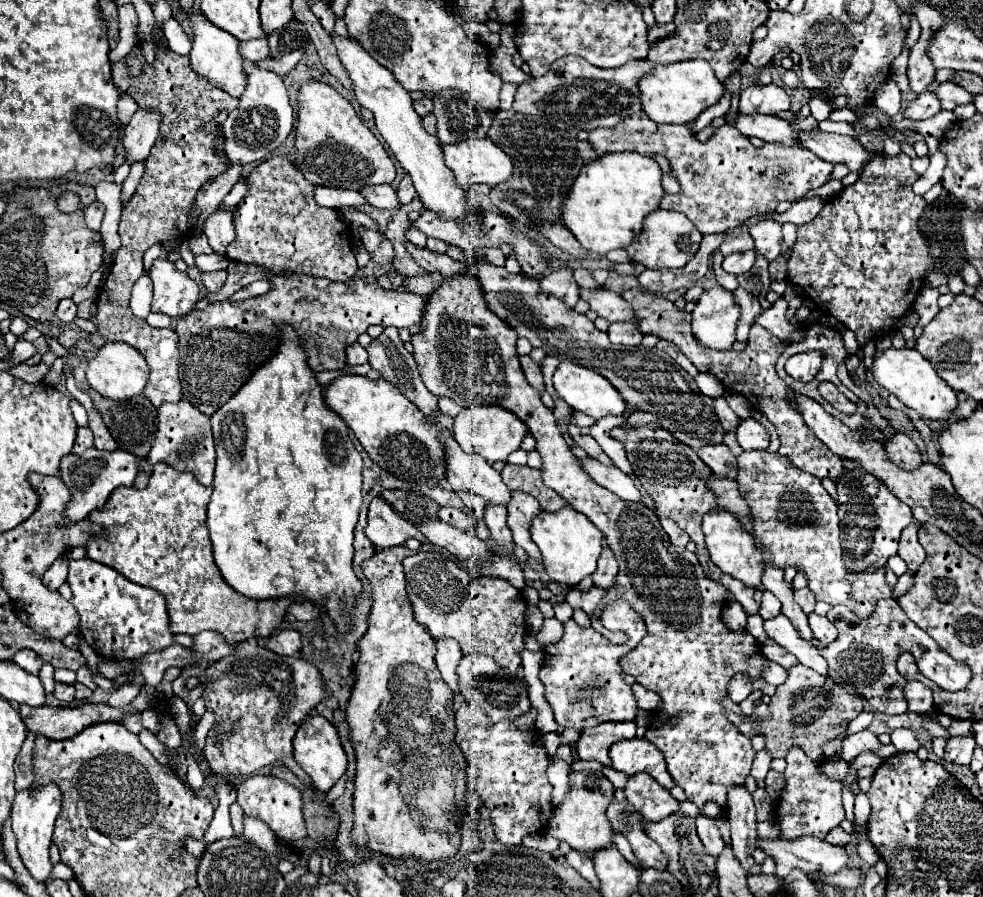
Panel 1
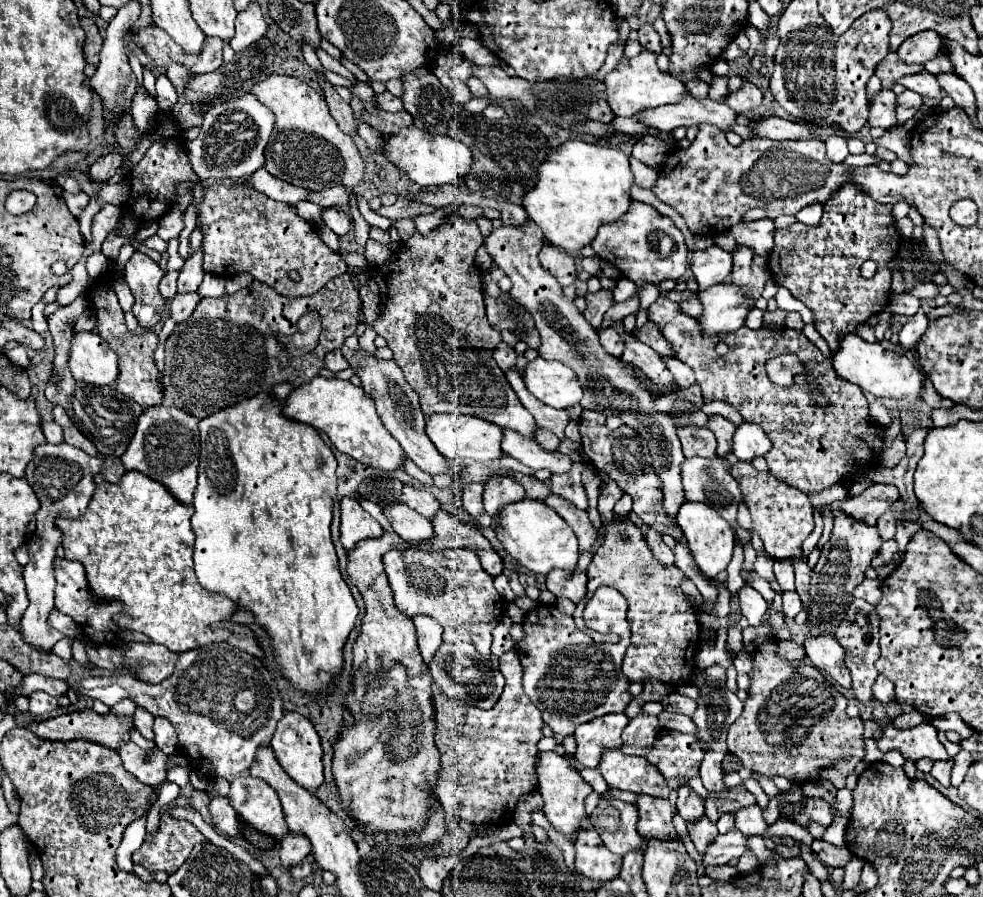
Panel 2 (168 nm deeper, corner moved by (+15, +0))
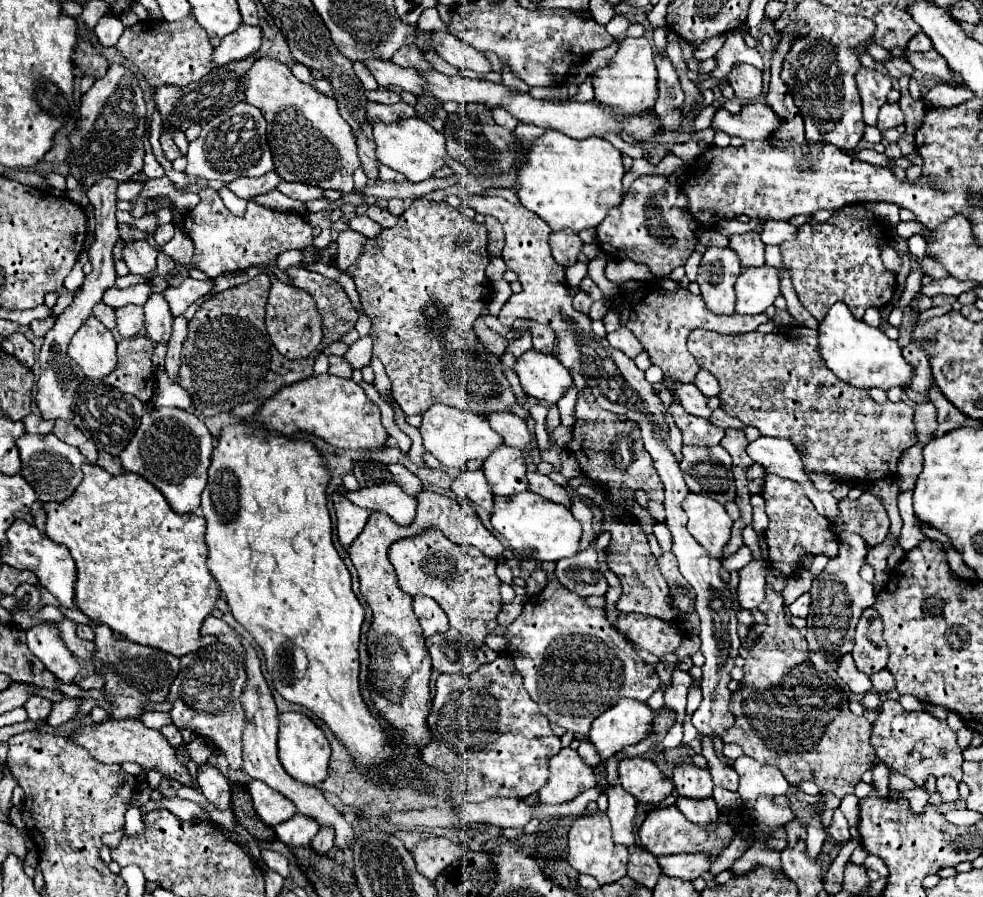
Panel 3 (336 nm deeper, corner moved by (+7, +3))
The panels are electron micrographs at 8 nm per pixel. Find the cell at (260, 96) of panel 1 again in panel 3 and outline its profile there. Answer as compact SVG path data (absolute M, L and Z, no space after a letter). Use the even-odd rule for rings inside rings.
M247 101L237 103L225 113L219 113L209 123L203 125L199 137L189 143L187 151L187 173L191 177L231 183L239 177L261 177L273 169L271 149L267 145L267 123L261 109L249 105Z

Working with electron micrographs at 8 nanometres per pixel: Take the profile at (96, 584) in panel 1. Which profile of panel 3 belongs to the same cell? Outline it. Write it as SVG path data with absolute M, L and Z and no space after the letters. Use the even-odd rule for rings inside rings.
M15 521L9 527L7 533L9 539L9 547L1 549L1 559L17 569L29 569L37 575L37 579L41 579L41 585L45 585L45 589L49 593L53 593L63 609L79 609L75 603L75 581L77 581L77 565L69 555L69 549L65 549L65 545L59 545L55 541L51 541L49 537L45 537L43 533L37 531L35 525L29 525L25 521Z

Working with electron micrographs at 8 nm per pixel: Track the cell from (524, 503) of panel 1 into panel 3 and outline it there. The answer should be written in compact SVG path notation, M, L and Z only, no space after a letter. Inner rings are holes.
M501 445L487 457L483 473L495 495L517 495L529 489L523 453L507 445Z

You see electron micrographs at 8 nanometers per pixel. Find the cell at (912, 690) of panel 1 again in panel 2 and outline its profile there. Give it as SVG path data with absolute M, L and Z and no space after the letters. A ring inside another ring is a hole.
M877 676L875 684L873 684L873 698L879 700L881 704L891 704L895 700L895 690L893 690L893 682L887 676Z

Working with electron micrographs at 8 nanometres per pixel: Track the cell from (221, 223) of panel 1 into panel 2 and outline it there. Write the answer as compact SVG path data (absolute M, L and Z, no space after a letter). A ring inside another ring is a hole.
M199 248L199 252L191 254L185 260L185 266L181 268L181 274L177 280L177 294L189 294L199 288L199 284L205 276L205 272L201 270L201 262L203 262L203 256L201 256L201 248Z

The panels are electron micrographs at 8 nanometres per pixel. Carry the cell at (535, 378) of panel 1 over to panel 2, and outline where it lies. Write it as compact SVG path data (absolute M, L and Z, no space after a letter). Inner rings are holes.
M501 342L501 344L495 348L493 358L495 358L495 362L499 364L499 368L501 368L501 370L509 370L511 366L515 366L517 352L515 352L515 348L513 348L513 346L509 346L509 344Z

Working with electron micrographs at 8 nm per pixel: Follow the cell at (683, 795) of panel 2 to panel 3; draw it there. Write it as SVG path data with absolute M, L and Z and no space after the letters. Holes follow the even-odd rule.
M691 761L675 767L673 783L681 797L707 799L713 795L713 781L707 769L695 767Z

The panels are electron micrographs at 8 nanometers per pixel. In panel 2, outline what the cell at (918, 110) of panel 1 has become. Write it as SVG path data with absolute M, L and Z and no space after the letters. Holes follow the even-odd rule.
M887 88L873 94L869 100L869 126L881 126L891 128L895 124L895 94Z

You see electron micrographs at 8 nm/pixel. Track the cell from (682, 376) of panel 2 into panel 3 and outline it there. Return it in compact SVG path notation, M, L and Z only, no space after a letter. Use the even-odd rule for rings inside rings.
M699 369L699 373L695 375L695 385L707 397L719 395L719 383L717 383L717 379L711 373L707 373L705 369Z

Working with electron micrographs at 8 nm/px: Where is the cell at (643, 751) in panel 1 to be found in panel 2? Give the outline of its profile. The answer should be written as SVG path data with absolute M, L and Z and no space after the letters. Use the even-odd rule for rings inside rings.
M605 750L599 770L609 788L669 798L667 780L645 758L625 756L621 750Z

